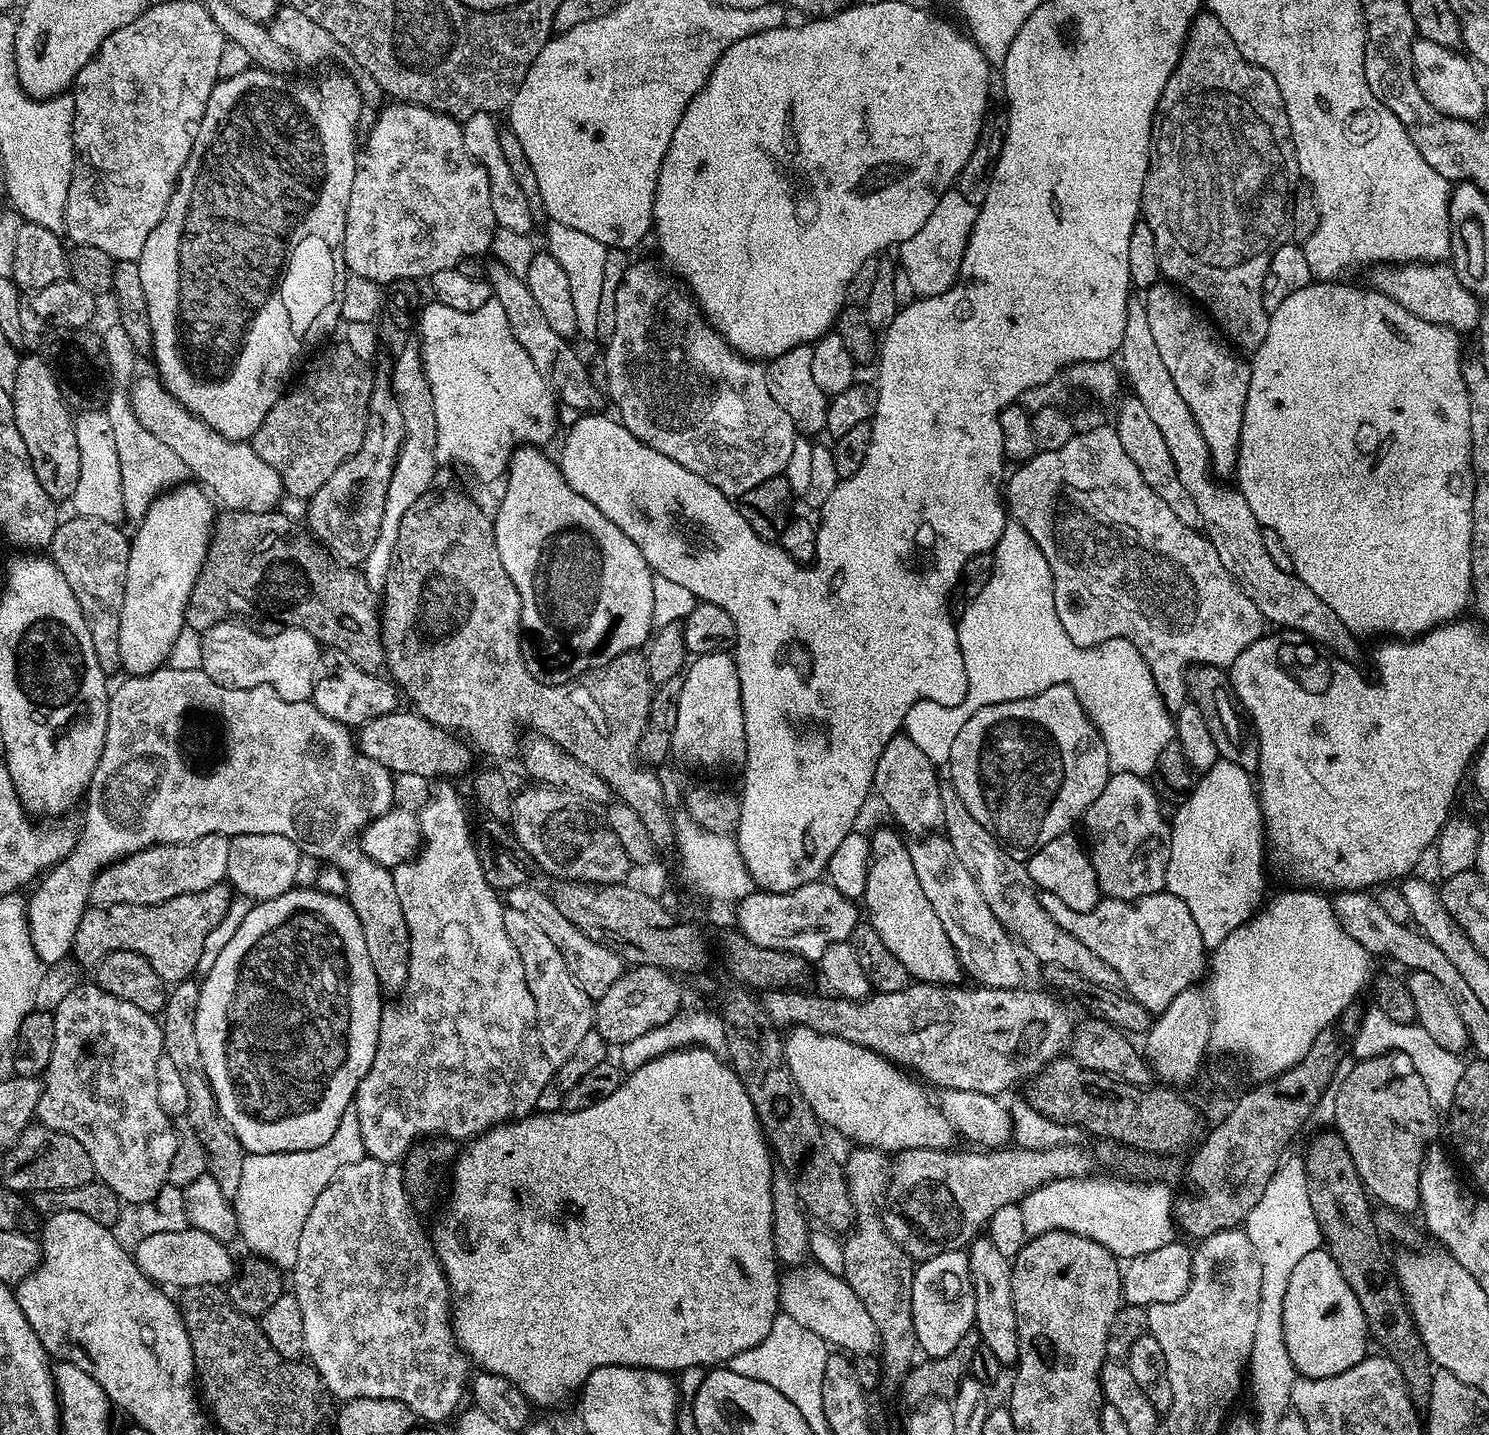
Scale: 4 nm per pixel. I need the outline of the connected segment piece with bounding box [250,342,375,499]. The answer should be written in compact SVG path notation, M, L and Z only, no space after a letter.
M345 342L328 347L309 366L304 380L280 397L252 435L252 449L267 465L278 470L287 495L311 498L338 470L338 466L357 452L365 438L370 394L375 384L374 372L369 368L369 363L356 355Z

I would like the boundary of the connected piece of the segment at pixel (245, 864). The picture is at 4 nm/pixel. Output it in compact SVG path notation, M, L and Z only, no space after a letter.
M242 834L230 839L230 862L228 863L227 883L237 893L249 896L249 901L259 902L273 900L286 894L297 883L296 875L300 872L302 853L300 847L290 838L282 838L282 834Z

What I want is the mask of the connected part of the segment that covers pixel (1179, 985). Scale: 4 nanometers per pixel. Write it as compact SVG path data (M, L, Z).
M1166 890L1143 896L1135 902L1104 898L1094 906L1094 910L1089 912L1070 910L1070 906L1062 902L1062 898L1054 898L1054 894L1049 892L1040 892L1040 901L1050 914L1050 918L1054 918L1058 926L1062 926L1062 930L1074 934L1074 938L1078 938L1082 946L1094 950L1094 954L1098 954L1102 962L1110 962L1110 966L1118 970L1120 983L1126 989L1127 994L1142 1006L1146 1006L1148 1012L1153 1014L1164 1012L1170 1006L1170 1002L1174 1002L1174 998L1182 994L1182 990L1193 987L1197 983L1196 979L1202 974L1205 975L1206 945L1198 930L1198 925L1194 923L1186 902L1182 902L1182 898Z

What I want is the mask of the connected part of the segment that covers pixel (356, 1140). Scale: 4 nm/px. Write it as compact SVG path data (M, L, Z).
M355 1107L344 1111L334 1138L330 1138L326 1146L297 1152L245 1155L242 1179L238 1181L238 1194L232 1201L232 1209L236 1212L239 1239L244 1239L248 1252L253 1257L268 1260L280 1270L291 1270L294 1262L298 1262L298 1237L302 1234L302 1226L306 1226L310 1209L318 1202L318 1194L326 1190L328 1183L346 1165L365 1159L365 1156Z

